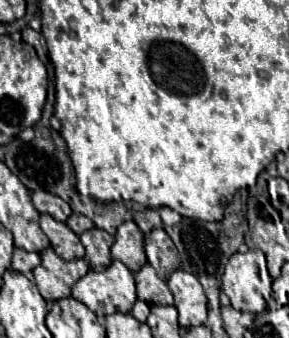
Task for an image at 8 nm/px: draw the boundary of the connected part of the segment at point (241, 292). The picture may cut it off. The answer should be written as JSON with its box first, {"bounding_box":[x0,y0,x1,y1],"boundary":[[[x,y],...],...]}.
{"bounding_box":[221,250,267,314],"boundary":[[[249,250],[245,254],[241,252],[233,254],[221,278],[221,290],[231,300],[231,306],[235,310],[251,312],[251,314],[263,312],[267,302],[259,292],[259,286],[261,286],[261,280],[259,280],[255,252]]]}

